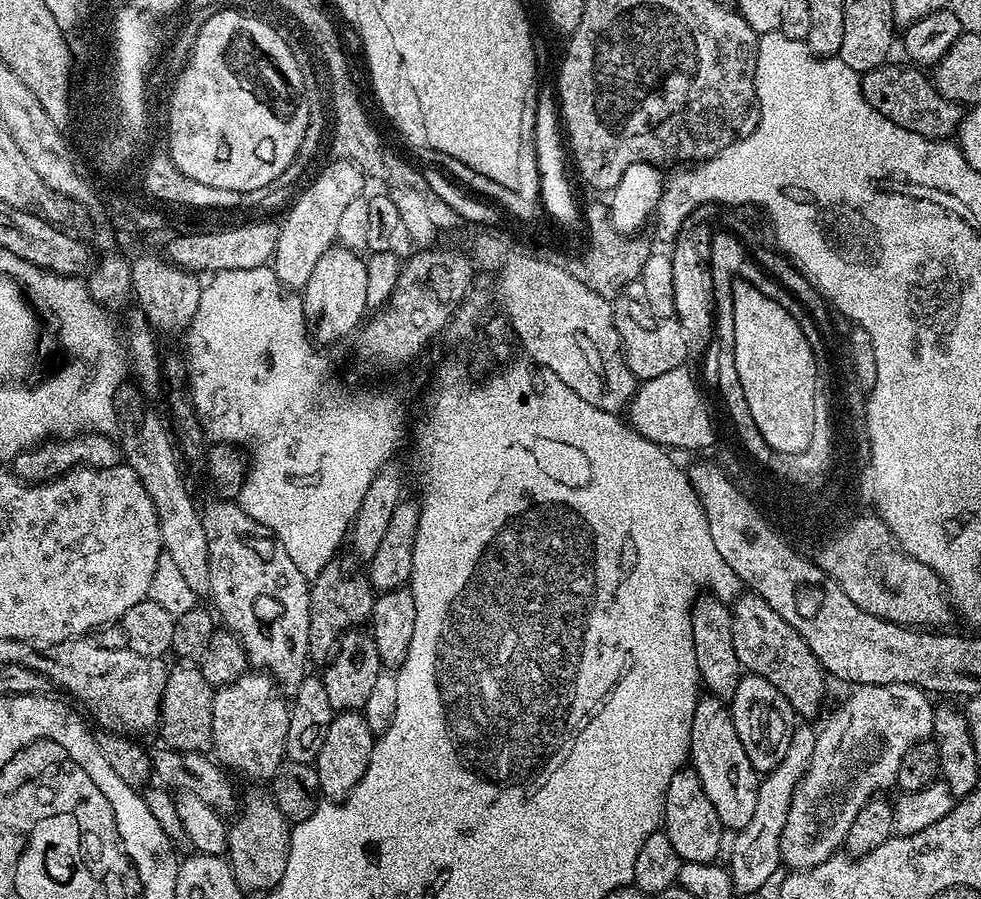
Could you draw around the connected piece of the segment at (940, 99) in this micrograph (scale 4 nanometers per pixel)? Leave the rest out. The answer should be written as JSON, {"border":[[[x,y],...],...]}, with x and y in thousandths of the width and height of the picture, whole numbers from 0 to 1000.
{"border":[[[902,69],[897,75],[880,81],[877,87],[877,103],[907,136],[919,140],[945,156],[966,156],[978,143],[981,132],[980,117],[966,111],[942,85],[937,75]]]}

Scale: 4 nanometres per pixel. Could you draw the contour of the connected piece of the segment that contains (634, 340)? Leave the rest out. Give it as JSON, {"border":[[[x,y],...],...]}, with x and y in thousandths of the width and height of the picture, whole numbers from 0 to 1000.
{"border":[[[651,310],[642,314],[628,329],[623,330],[622,337],[632,387],[636,392],[636,402],[642,407],[649,424],[671,420],[671,416],[679,416],[679,412],[694,408],[702,399],[695,363],[688,352],[667,349],[663,335],[659,331],[659,323]]]}

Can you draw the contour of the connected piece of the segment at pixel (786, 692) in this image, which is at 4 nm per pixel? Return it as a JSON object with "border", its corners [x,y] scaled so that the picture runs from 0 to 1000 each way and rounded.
{"border":[[[766,656],[751,663],[745,679],[748,723],[752,726],[755,744],[768,752],[781,754],[781,759],[785,759],[785,763],[789,763],[789,768],[805,781],[812,798],[834,795],[840,783],[842,749],[809,696],[805,696],[793,679],[786,676]]]}

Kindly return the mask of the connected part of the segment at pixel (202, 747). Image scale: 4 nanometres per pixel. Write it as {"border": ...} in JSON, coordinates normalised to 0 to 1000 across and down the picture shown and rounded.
{"border":[[[200,741],[176,742],[171,749],[169,768],[163,782],[163,804],[161,819],[172,832],[182,836],[211,838],[216,830],[216,771],[218,762],[210,759],[210,754]]]}

